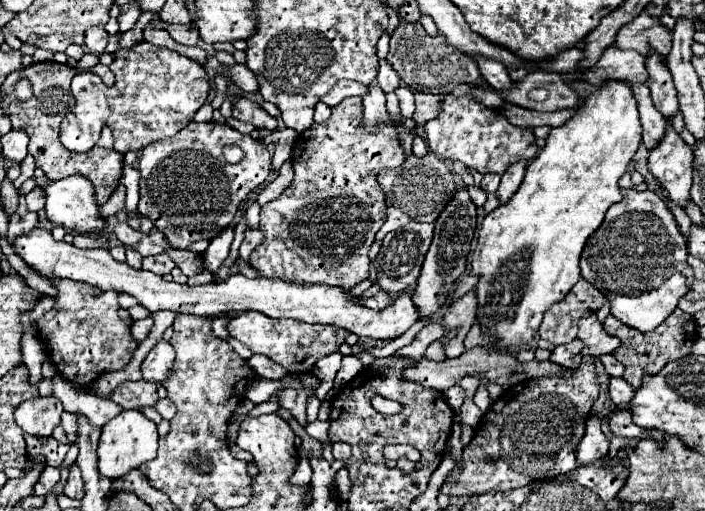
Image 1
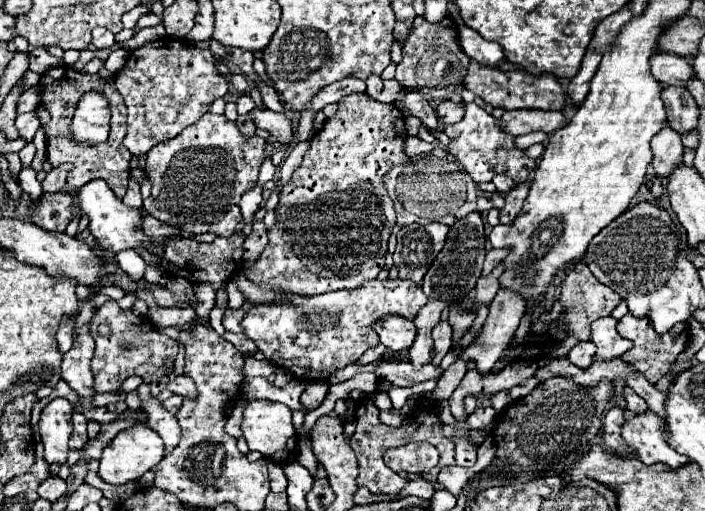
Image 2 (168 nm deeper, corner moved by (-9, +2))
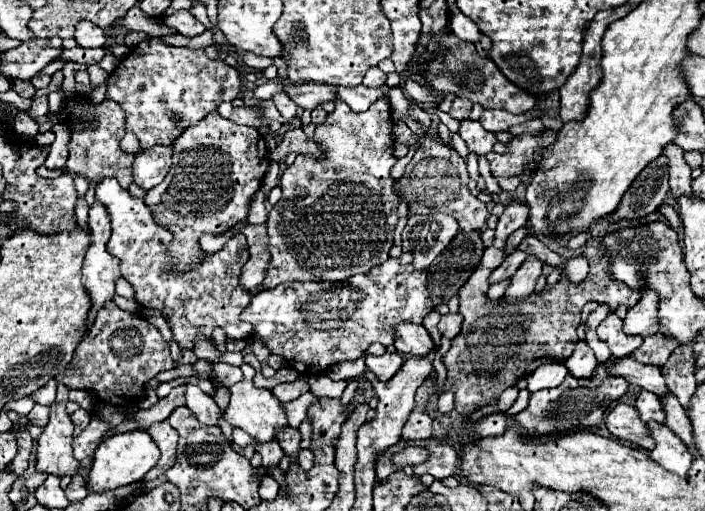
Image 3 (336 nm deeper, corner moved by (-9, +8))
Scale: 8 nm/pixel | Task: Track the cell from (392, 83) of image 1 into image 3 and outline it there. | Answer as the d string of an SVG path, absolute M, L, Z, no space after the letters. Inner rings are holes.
M356 85L356 87L340 87L338 89L338 99L346 101L354 111L366 111L374 101L384 97L388 93L388 85L382 87L366 87L366 85Z

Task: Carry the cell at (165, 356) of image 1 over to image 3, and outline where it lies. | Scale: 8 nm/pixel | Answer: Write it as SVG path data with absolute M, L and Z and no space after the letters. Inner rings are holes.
M188 383L186 385L186 405L190 407L190 411L204 423L204 425L214 425L218 423L220 417L220 409L214 403L214 399L210 395L206 395L202 389L198 389L196 385Z

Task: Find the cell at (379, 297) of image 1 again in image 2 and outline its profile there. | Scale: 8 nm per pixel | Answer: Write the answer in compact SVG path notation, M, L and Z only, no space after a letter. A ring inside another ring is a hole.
M374 279L350 291L334 291L334 293L322 293L314 297L294 295L294 299L286 299L286 303L270 303L270 307L252 305L246 317L242 319L242 327L244 327L244 333L258 345L258 349L264 353L264 357L270 363L284 369L292 369L292 373L304 381L328 381L328 377L334 371L356 363L366 349L372 349L380 343L374 331L376 321L380 321L390 313L406 319L414 319L426 303L428 299L420 283L410 283L410 279L386 279L386 281Z

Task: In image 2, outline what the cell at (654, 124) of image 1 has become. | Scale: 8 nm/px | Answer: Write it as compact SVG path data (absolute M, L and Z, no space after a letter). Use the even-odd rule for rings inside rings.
M664 127L654 139L652 139L652 167L658 177L670 177L672 169L682 165L684 159L684 145L680 141L680 135L672 131L670 127Z

